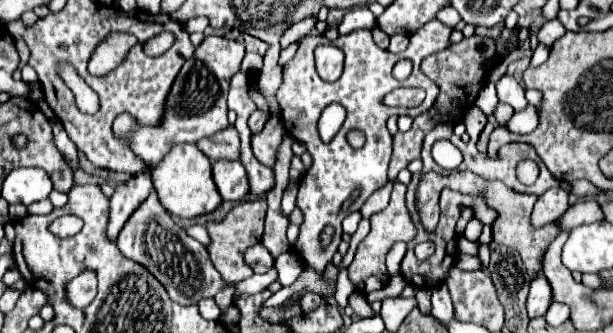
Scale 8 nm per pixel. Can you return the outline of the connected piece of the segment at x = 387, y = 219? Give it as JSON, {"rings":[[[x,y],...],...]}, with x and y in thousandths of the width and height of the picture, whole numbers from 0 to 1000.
{"rings":[[[643,544],[639,556],[639,592],[636,592],[636,616],[607,646],[604,652],[604,700],[600,712],[584,736],[584,754],[581,754],[581,772],[574,784],[574,796],[568,802],[568,838],[574,844],[577,868],[591,874],[591,880],[604,880],[604,874],[613,874],[613,868],[623,868],[630,862],[636,826],[630,814],[630,796],[626,796],[626,772],[630,760],[636,754],[636,742],[649,724],[669,724],[675,706],[679,706],[679,682],[662,634],[662,610],[659,610],[659,580],[662,580],[662,556],[656,556],[653,544]]]}

